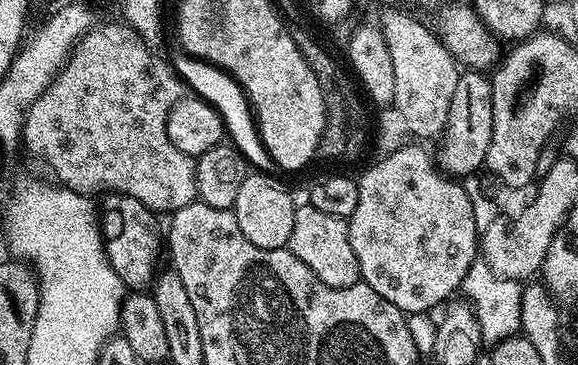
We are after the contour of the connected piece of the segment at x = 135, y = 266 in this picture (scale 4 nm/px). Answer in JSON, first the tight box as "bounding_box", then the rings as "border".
{"bounding_box":[98,192,162,291],"border":[[[108,192],[103,198],[104,203],[98,206],[98,221],[100,235],[104,237],[104,251],[108,253],[110,264],[129,291],[147,291],[161,265],[162,230],[161,227],[160,230],[156,227],[157,215],[150,208],[146,208],[146,204],[134,200],[134,196]]]}

